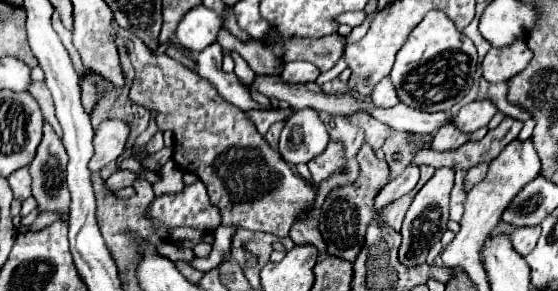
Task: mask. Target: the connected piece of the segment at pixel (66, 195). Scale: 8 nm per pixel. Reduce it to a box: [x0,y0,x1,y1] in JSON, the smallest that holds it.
[30,124,70,220]

